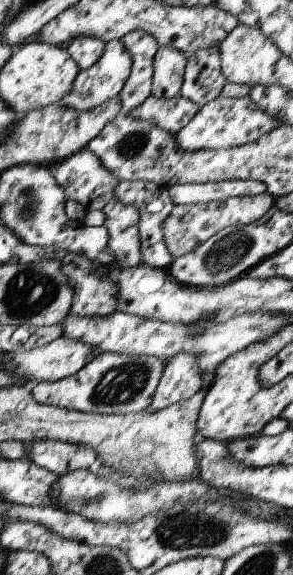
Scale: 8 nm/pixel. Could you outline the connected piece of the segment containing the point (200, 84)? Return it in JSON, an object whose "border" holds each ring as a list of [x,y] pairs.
{"border":[[[217,46],[194,51],[187,57],[178,94],[199,108],[214,100],[226,83],[221,75],[220,63]]]}

